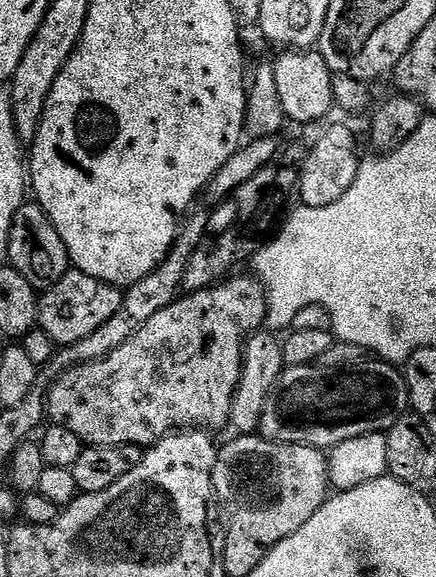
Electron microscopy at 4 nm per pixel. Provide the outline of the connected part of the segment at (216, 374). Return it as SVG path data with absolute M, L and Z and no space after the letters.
M240 275L225 278L213 286L205 286L202 291L196 291L193 295L185 294L183 297L170 304L162 313L156 313L146 321L146 329L142 333L134 333L126 345L118 345L114 353L110 353L104 359L98 359L94 363L80 363L76 367L70 367L63 375L55 380L56 383L49 391L46 391L46 415L53 424L70 429L70 433L78 436L81 443L93 447L138 447L147 449L154 443L159 443L164 436L171 435L177 429L213 429L212 427L229 426L226 413L230 413L234 393L240 384L240 370L244 364L244 344L249 335L261 330L268 318L268 298L264 295L264 286L259 279Z

